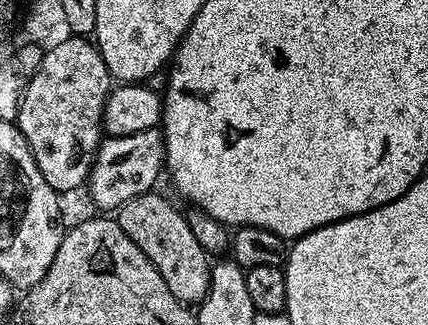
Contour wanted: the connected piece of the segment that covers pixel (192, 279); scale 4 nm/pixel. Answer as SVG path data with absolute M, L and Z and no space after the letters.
M149 193L126 201L119 207L118 222L126 237L130 237L130 241L150 257L154 269L162 273L162 281L166 281L170 293L174 293L178 301L198 305L210 289L210 256L194 237L185 212L176 208L166 196L156 194Z

